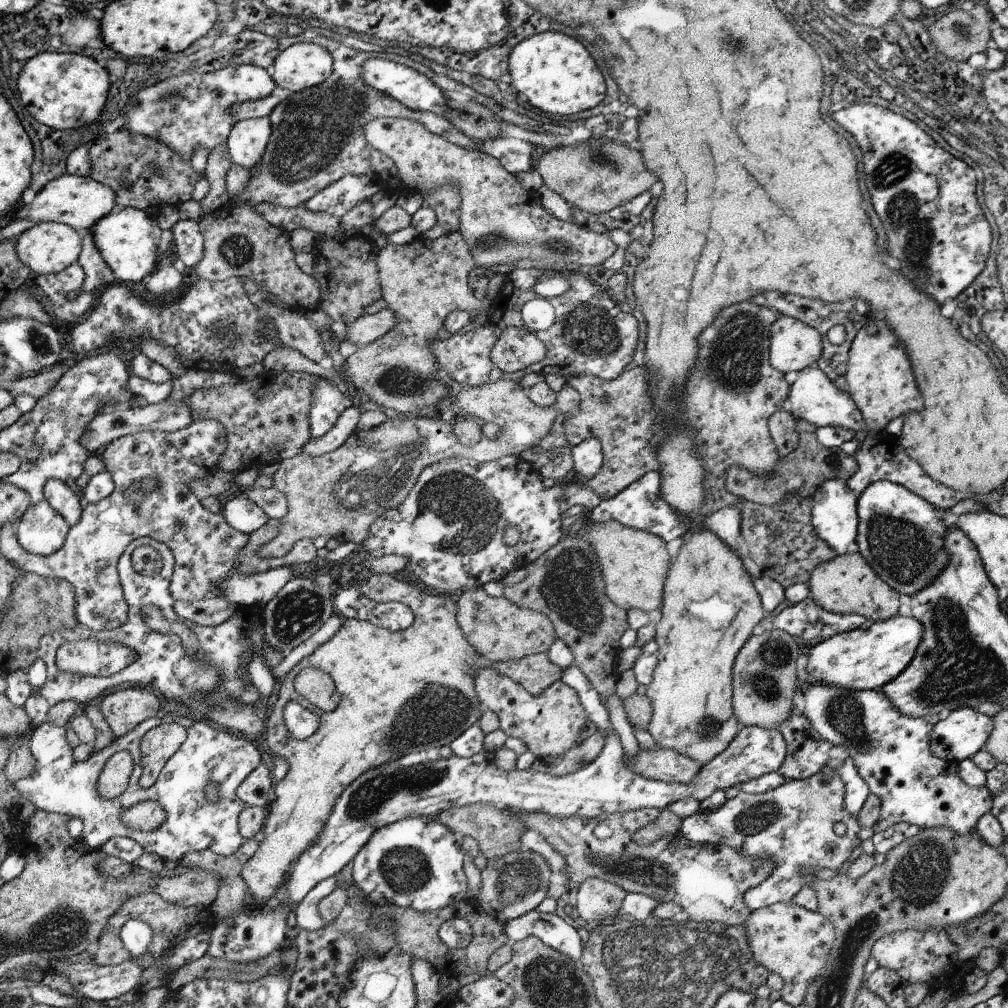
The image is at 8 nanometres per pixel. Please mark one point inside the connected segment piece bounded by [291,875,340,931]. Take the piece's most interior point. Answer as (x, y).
(305, 915)

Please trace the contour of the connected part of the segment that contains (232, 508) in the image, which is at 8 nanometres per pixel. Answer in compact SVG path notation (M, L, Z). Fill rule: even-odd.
M246 493L230 500L221 514L227 518L232 528L248 535L262 528L269 520L266 512L258 504L253 504Z

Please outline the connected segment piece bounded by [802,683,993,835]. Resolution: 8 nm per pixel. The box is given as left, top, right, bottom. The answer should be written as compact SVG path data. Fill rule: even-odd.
M815 683L814 685L808 685L806 688L802 689L805 698L805 709L803 713L808 717L809 723L812 728L821 736L822 739L826 739L829 743L840 745L848 749L848 754L852 758L855 764L856 770L865 783L869 786L869 792L875 794L880 799L879 808L879 819L874 825L874 834L884 832L887 828L894 826L898 823L908 823L911 825L916 825L921 829L933 829L936 827L948 827L954 832L961 835L972 835L976 832L977 822L982 818L982 816L987 815L991 812L993 805L993 796L986 785L980 788L971 787L967 785L958 776L958 765L951 764L948 761L941 760L941 758L935 757L932 754L929 742L931 737L932 727L939 721L940 715L930 714L924 715L923 717L913 717L912 715L907 715L897 711L893 707L892 701L882 692L881 689L867 690L867 691L852 691L851 689L841 689L840 687L835 687L832 685L825 685L822 683Z

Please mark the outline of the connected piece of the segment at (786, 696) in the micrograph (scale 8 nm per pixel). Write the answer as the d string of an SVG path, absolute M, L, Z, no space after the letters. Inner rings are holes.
M783 630L764 631L760 635L752 635L738 651L733 664L733 711L744 727L776 729L778 723L789 717L794 708L792 698L798 686L796 659L800 655L801 651L795 638Z

